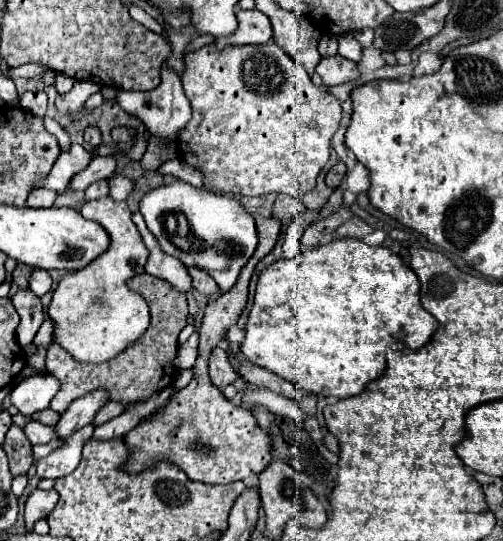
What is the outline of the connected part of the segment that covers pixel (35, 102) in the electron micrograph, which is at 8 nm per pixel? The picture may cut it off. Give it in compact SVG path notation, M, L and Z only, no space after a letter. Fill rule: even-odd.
M29 92L23 98L19 98L21 108L29 110L31 114L43 118L47 112L47 95L45 92Z

